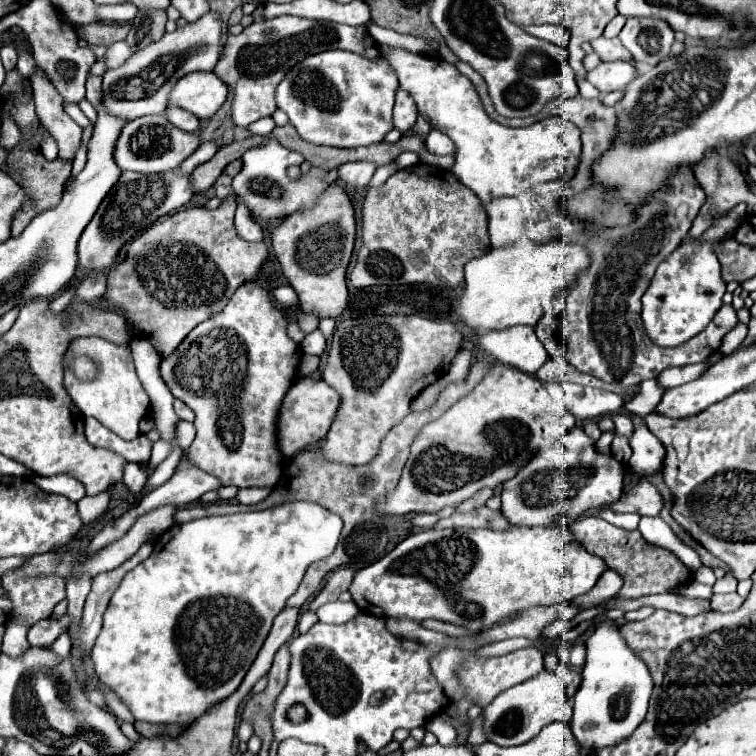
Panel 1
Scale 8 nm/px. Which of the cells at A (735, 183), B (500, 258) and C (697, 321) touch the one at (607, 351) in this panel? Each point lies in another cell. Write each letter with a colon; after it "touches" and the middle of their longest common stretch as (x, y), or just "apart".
A: touches (704, 202)
B: touches (571, 243)
C: touches (641, 309)

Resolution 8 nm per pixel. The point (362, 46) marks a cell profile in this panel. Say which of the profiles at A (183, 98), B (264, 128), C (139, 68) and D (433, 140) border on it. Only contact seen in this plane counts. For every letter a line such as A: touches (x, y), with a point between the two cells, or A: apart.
A: touches (222, 80)
B: touches (257, 120)
C: touches (220, 54)
D: apart

